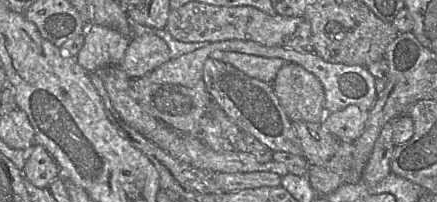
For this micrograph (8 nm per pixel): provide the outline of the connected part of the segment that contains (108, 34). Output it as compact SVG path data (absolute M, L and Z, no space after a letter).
M95 23L85 24L85 41L76 60L87 72L121 63L131 38Z

